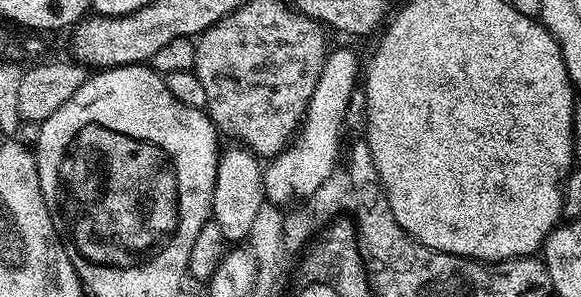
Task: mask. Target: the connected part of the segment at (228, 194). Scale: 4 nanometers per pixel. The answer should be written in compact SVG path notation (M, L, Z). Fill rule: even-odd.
M232 144L220 156L218 172L214 180L212 193L211 221L222 228L225 243L240 244L249 237L254 228L254 220L258 220L258 212L266 205L264 193L264 172L262 162L247 146Z

